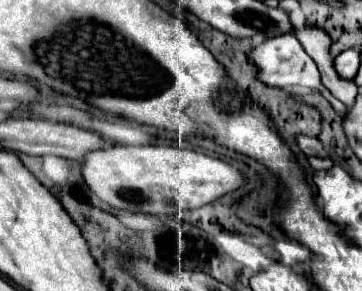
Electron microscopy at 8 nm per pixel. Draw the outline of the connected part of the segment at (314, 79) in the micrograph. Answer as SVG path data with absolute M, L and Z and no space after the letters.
M277 36L277 38L269 38L261 44L255 44L253 50L247 54L247 60L255 66L257 74L255 78L259 82L265 82L265 86L271 88L285 88L285 86L301 86L301 88L309 88L309 90L319 90L327 100L331 100L333 96L329 94L329 90L323 88L321 80L319 80L319 70L317 64L313 62L313 58L309 58L309 54L305 54L303 46L299 44L299 40L295 36Z

